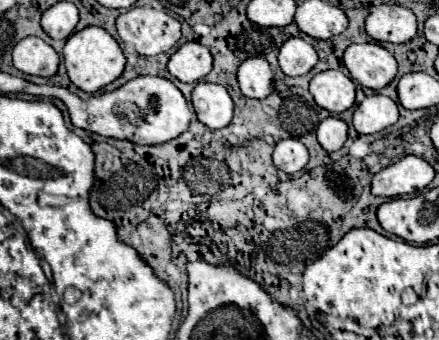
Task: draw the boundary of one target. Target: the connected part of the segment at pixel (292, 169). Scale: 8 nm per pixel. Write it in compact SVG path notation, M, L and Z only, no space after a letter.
M286 138L274 146L272 160L278 170L282 170L286 174L296 174L306 166L308 150L298 138Z

